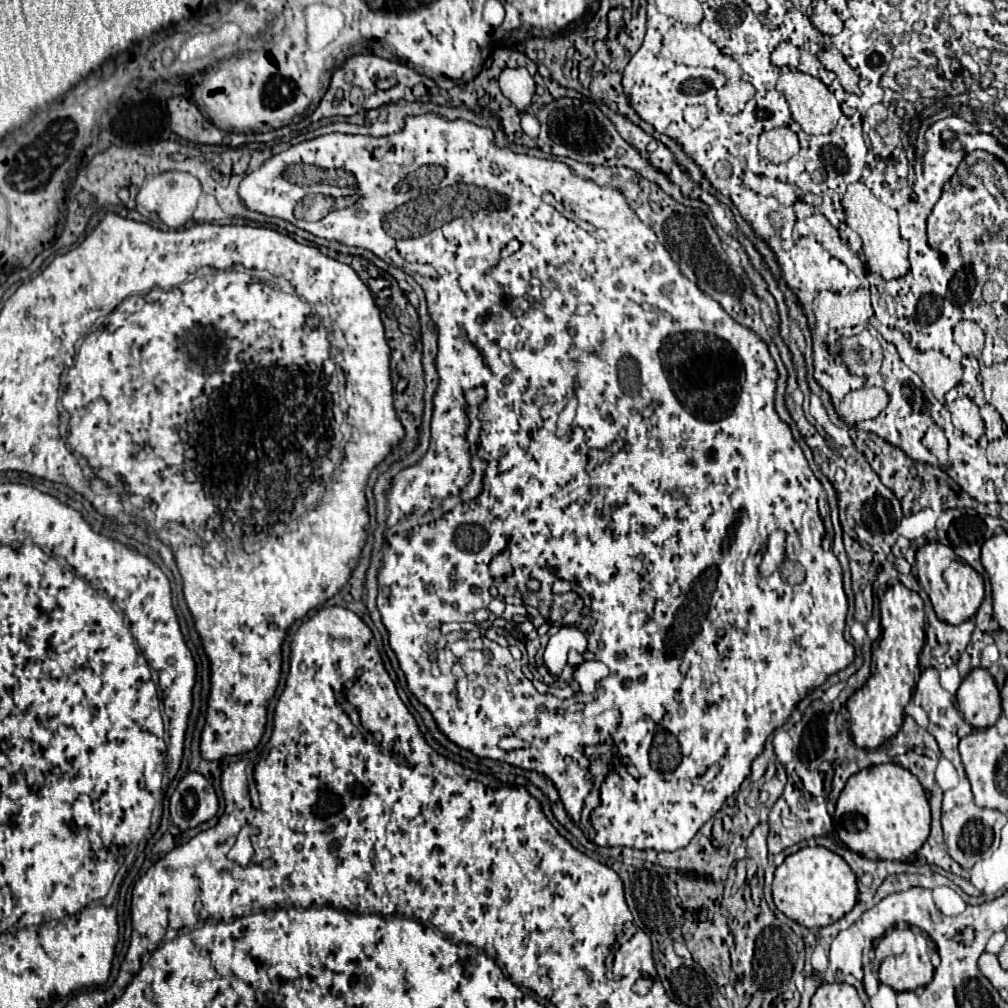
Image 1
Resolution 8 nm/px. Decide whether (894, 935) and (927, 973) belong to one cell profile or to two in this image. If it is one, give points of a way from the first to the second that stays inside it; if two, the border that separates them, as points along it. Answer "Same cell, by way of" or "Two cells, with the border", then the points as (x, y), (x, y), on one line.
Same cell, by way of (910, 941), (918, 970)

